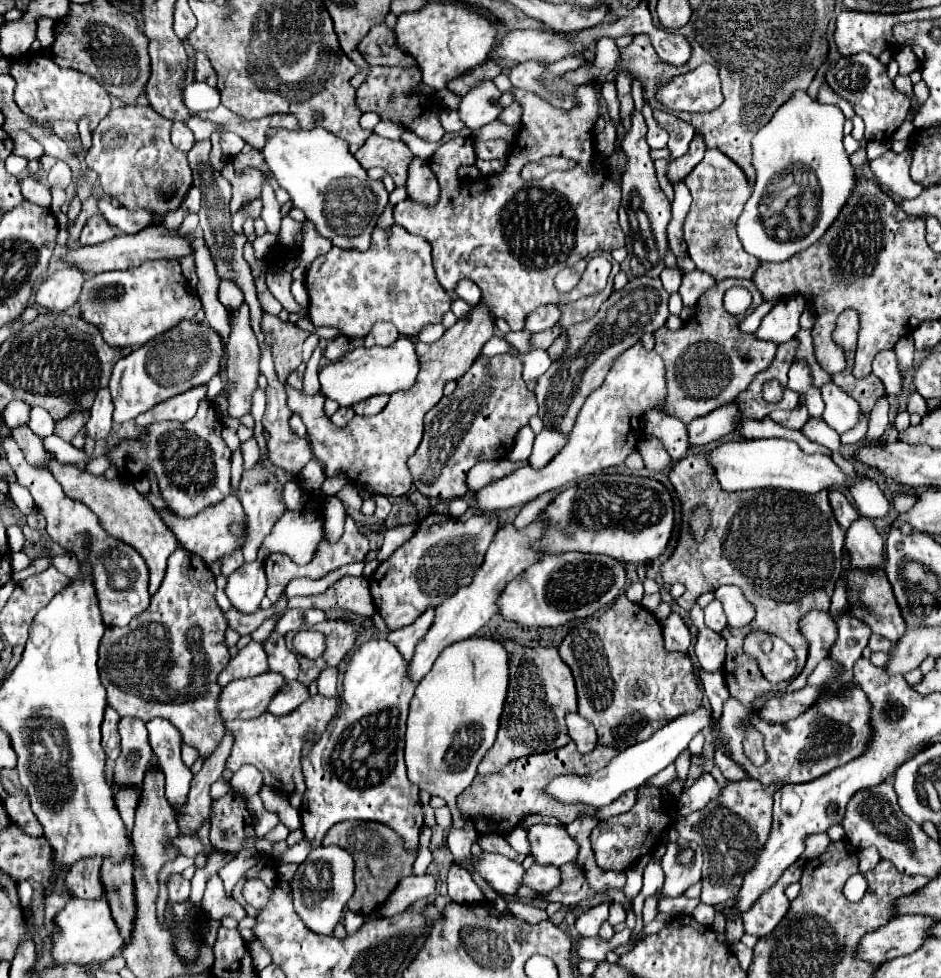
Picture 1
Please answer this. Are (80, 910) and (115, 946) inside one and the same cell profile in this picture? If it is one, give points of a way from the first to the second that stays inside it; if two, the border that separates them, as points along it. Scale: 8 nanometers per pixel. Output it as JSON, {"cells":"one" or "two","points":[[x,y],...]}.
{"cells":"one","points":[[99,929]]}

